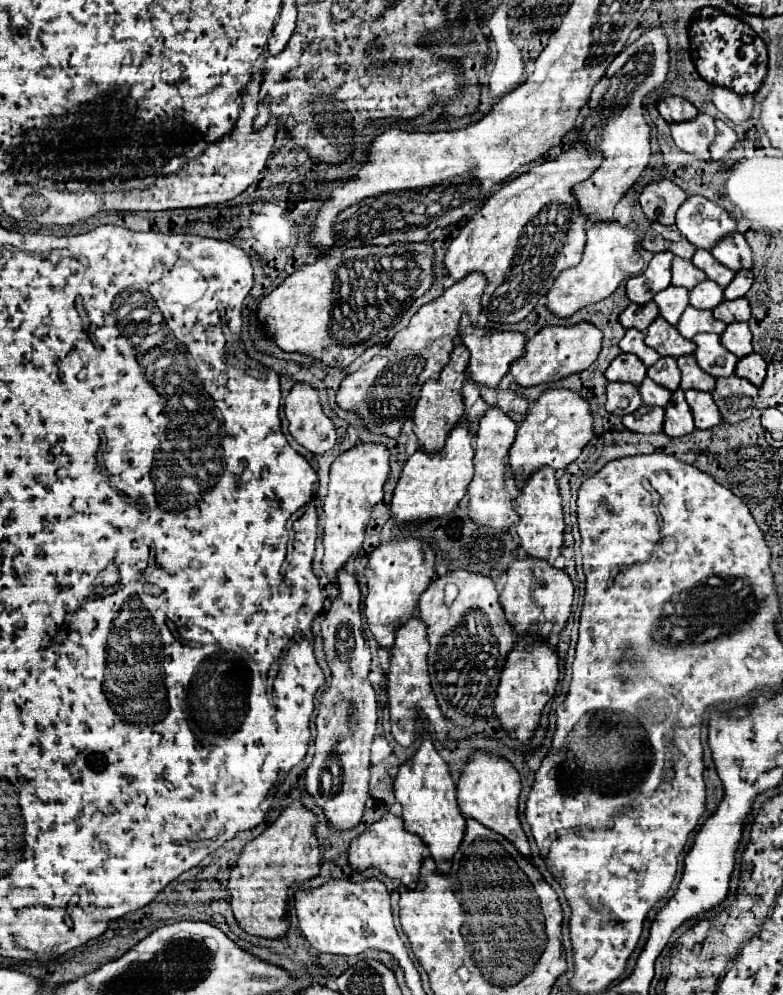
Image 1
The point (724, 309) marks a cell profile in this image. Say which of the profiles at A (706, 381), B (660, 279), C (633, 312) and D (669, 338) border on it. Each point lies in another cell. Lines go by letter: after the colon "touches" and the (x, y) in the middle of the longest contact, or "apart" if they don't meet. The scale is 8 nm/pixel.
A: apart
B: apart
C: apart
D: apart

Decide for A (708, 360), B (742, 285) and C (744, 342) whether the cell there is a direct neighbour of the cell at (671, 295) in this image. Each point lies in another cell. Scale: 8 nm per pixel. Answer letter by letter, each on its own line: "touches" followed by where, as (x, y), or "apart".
A: apart
B: apart
C: apart

